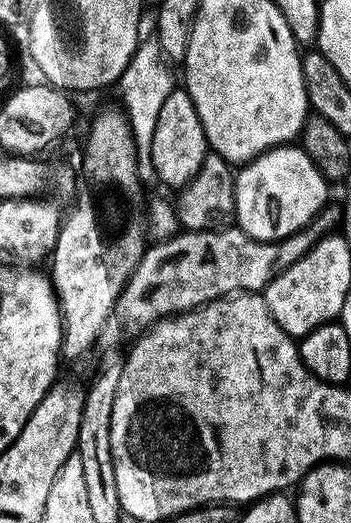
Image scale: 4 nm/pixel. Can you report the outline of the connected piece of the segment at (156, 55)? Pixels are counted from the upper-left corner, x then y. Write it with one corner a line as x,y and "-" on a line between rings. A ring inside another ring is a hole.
148,36
137,45
130,63
116,83
116,90
119,90
122,100
121,107
128,118
132,136
135,138
140,180
148,186
157,183
152,154
154,127
157,125
158,113
162,110
163,103
176,87
176,81
173,80
169,67
171,65
161,50
160,43
154,36

